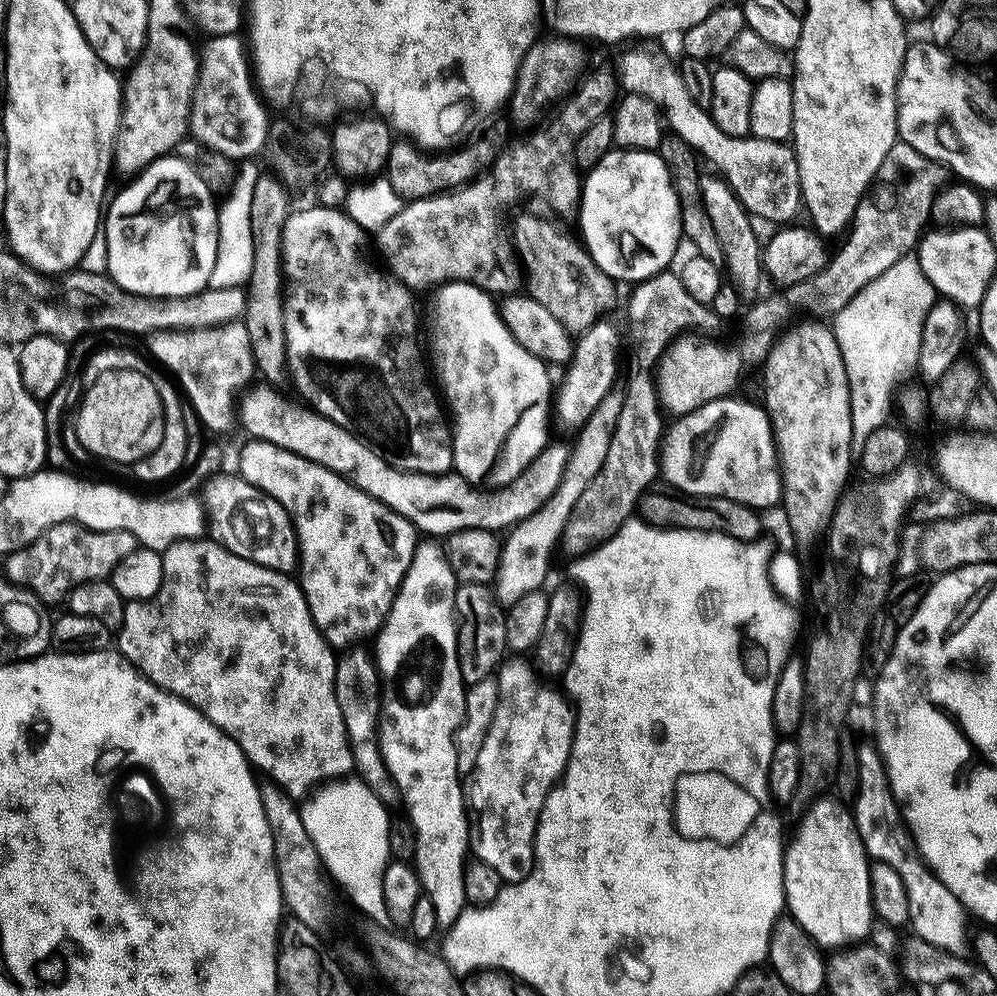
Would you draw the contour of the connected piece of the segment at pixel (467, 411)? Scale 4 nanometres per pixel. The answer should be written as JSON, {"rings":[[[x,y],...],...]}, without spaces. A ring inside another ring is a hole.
{"rings":[[[453,280],[451,284],[439,285],[435,292],[436,301],[432,304],[430,360],[442,389],[443,399],[454,417],[452,462],[455,471],[463,480],[468,480],[474,485],[479,485],[480,480],[485,480],[489,489],[510,484],[550,443],[548,416],[550,420],[554,380],[552,384],[551,378],[548,377],[549,365],[530,354],[530,350],[526,350],[526,346],[522,346],[514,338],[514,334],[510,334],[506,322],[500,317],[497,301],[483,288]]]}

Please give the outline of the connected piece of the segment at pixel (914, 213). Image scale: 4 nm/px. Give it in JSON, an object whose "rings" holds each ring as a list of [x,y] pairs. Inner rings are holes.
{"rings":[[[901,140],[897,141],[897,144],[886,154],[886,158],[882,160],[882,164],[878,168],[878,174],[873,178],[866,195],[860,200],[859,206],[856,208],[855,218],[850,226],[849,234],[851,234],[842,248],[837,254],[835,251],[825,268],[812,277],[809,282],[804,281],[789,285],[786,290],[789,298],[802,304],[805,303],[807,308],[814,314],[835,315],[870,280],[880,276],[894,262],[898,262],[900,258],[909,255],[917,247],[919,239],[927,227],[925,224],[926,222],[929,223],[931,219],[934,198],[941,189],[947,187],[949,180],[950,171],[947,167],[936,160],[918,154],[908,143]]]}

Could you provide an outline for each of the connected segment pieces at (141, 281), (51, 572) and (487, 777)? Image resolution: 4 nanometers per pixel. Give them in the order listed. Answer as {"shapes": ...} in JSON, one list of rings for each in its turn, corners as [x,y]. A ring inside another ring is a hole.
{"shapes":[[[[169,154],[146,166],[116,197],[111,197],[102,220],[108,247],[107,275],[122,290],[143,296],[189,296],[208,287],[218,258],[218,200],[188,161]]],[[[69,522],[55,524],[46,530],[33,544],[7,553],[3,571],[9,580],[19,581],[45,605],[53,606],[65,599],[80,584],[91,580],[107,580],[112,571],[138,547],[134,534],[126,530],[96,530],[85,524]]],[[[524,658],[505,659],[495,677],[500,695],[494,718],[488,727],[476,766],[466,784],[466,803],[474,821],[474,839],[470,848],[475,859],[486,862],[498,870],[501,881],[525,880],[536,862],[536,828],[540,824],[540,811],[552,787],[564,772],[570,758],[572,739],[576,733],[576,713],[569,697],[559,688],[551,688],[540,681],[541,673]]]]}

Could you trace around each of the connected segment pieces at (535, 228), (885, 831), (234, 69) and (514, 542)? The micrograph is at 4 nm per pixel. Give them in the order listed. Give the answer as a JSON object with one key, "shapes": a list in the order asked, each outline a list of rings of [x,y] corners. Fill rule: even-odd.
{"shapes":[[[[524,216],[520,220],[520,240],[524,243],[524,256],[528,259],[528,272],[532,275],[528,280],[528,288],[526,288],[527,295],[542,302],[542,306],[546,306],[546,310],[550,310],[550,314],[554,314],[554,318],[558,318],[558,322],[562,322],[562,326],[568,333],[585,332],[607,317],[604,315],[616,304],[617,281],[611,280],[593,262],[588,249],[579,239],[571,240],[566,233],[559,232],[550,221],[543,220],[540,216]]],[[[871,743],[864,744],[856,752],[856,776],[860,779],[860,785],[857,786],[856,804],[854,803],[854,815],[856,825],[858,826],[858,834],[862,838],[864,848],[867,850],[869,857],[875,863],[885,864],[892,867],[898,874],[898,878],[902,878],[902,886],[906,886],[906,898],[910,902],[910,928],[917,936],[921,936],[926,942],[930,942],[934,946],[938,946],[942,950],[946,950],[955,956],[964,956],[967,948],[970,948],[970,938],[968,942],[968,920],[969,913],[965,912],[964,904],[958,902],[958,898],[954,898],[954,894],[950,894],[950,890],[946,890],[946,886],[942,886],[942,882],[928,868],[928,864],[920,856],[920,851],[916,848],[914,838],[908,833],[908,826],[900,816],[900,807],[896,805],[894,794],[888,785],[888,775],[884,769],[884,759],[880,753],[876,751]]],[[[236,34],[208,36],[205,41],[204,48],[202,44],[198,52],[200,69],[196,75],[196,88],[192,91],[192,113],[188,119],[191,139],[205,144],[207,148],[218,154],[229,156],[234,161],[247,161],[255,152],[263,153],[264,145],[268,143],[270,135],[269,109],[254,87],[254,76],[250,71],[250,60],[246,55],[245,41]]],[[[613,390],[606,394],[606,398],[602,398],[602,402],[598,402],[598,406],[594,406],[594,414],[590,414],[590,418],[586,418],[586,422],[581,424],[575,433],[575,436],[577,435],[576,445],[571,445],[566,470],[562,470],[562,482],[558,482],[558,490],[554,490],[551,498],[537,512],[530,514],[530,518],[519,520],[517,524],[513,524],[505,535],[509,536],[503,537],[500,565],[494,581],[496,599],[500,601],[501,605],[510,606],[514,602],[518,602],[518,598],[524,597],[525,594],[541,591],[545,587],[544,579],[547,578],[548,567],[552,564],[552,551],[557,551],[562,534],[566,530],[566,522],[570,518],[578,498],[582,498],[586,486],[590,486],[590,482],[594,482],[598,470],[602,470],[602,462],[606,462],[606,453],[610,450],[610,438],[614,438],[614,430],[618,426],[619,415],[622,414],[623,402],[624,392]]]]}

